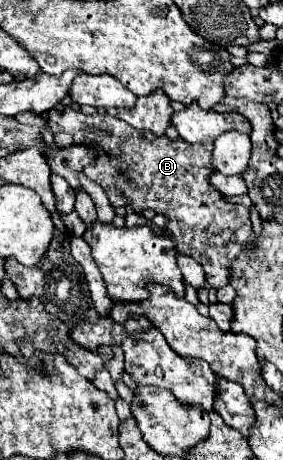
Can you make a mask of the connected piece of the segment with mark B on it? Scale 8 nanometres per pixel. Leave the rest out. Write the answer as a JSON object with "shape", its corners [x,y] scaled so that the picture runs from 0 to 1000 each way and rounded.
{"shape":[[[216,224],[194,228],[194,237],[180,237],[173,280],[230,285],[230,289],[258,293],[258,315],[307,315],[336,328],[336,346],[322,350],[322,359],[307,359],[293,367],[293,376],[371,411],[392,441],[442,441],[435,450],[463,446],[477,463],[534,450],[548,463],[583,467],[583,476],[590,476],[583,502],[618,524],[625,550],[682,559],[689,567],[703,567],[717,576],[739,624],[781,628],[802,620],[802,602],[816,593],[816,567],[830,567],[830,559],[845,559],[845,550],[859,550],[859,541],[873,541],[873,533],[887,528],[887,515],[901,507],[887,498],[880,459],[859,446],[788,437],[788,424],[739,398],[739,380],[760,372],[746,359],[746,324],[753,324],[746,311],[675,315],[647,302],[604,307],[590,293],[548,298],[541,289],[505,289],[491,280],[463,280],[463,272],[449,272],[442,263],[420,263],[406,254],[385,254],[385,250],[307,254],[286,241],[265,241],[258,233],[237,233]]]}

